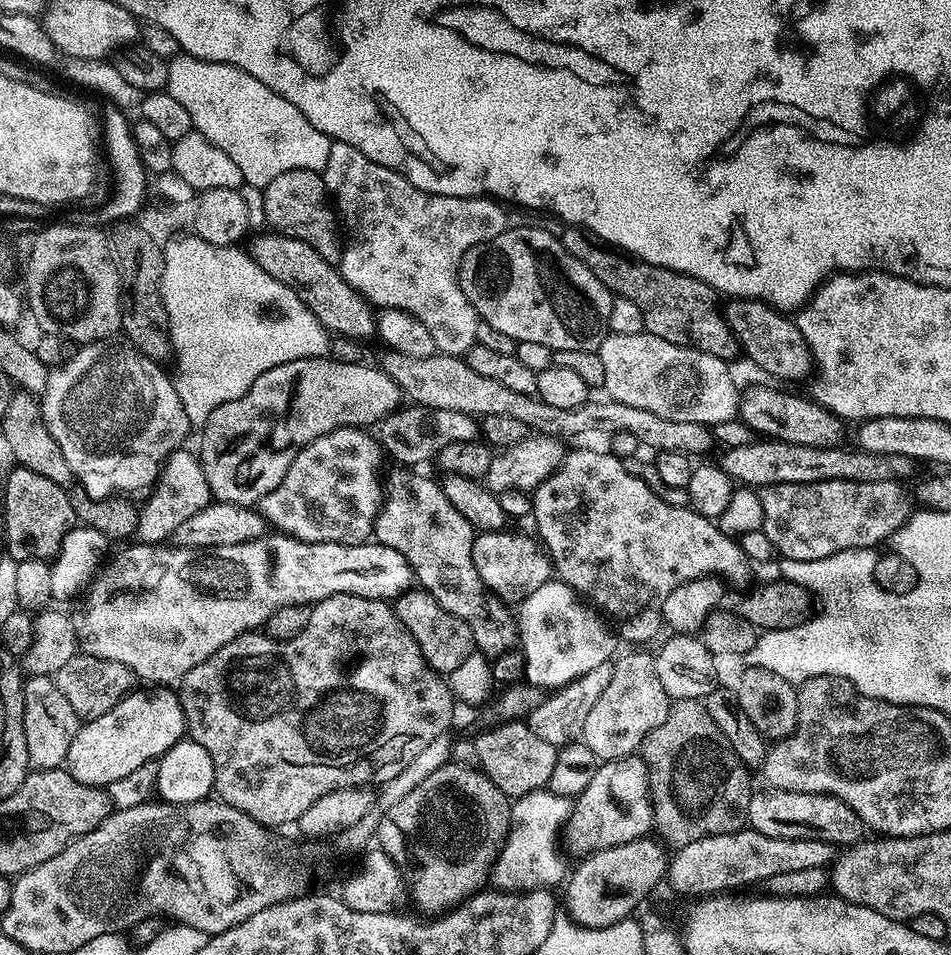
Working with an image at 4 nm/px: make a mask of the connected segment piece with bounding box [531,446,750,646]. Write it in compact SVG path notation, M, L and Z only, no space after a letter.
M580 446L577 447L577 452L570 453L561 464L559 461L551 475L548 475L531 493L531 519L533 521L536 520L536 528L540 531L540 536L538 535L539 543L544 551L547 552L555 575L563 580L565 584L570 585L589 605L599 609L609 621L612 619L616 623L616 628L614 627L615 635L621 641L629 640L632 643L629 645L644 646L647 645L644 644L647 640L654 639L659 634L660 628L662 629L660 607L662 602L666 602L666 594L670 594L670 590L678 590L678 586L682 586L682 582L690 582L699 576L723 578L729 585L744 584L748 580L750 559L740 548L739 543L733 537L726 535L713 521L708 520L705 516L699 516L699 514L692 511L691 507L679 508L678 506L670 506L667 502L662 502L662 498L658 498L658 494L654 494L650 490L650 486L646 486L646 482L634 478L634 474L630 474L630 470L626 470L624 461L619 455L616 457L611 456L612 454L608 450L591 452Z

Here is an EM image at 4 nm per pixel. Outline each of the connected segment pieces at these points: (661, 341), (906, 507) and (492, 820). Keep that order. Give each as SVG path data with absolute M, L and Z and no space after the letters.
M645 331L638 334L605 335L600 341L598 351L604 375L602 388L612 395L609 397L615 403L634 406L638 410L648 410L650 414L658 414L674 422L698 422L705 426L724 423L737 415L741 393L738 388L736 392L736 384L728 373L729 365L714 358L714 354L683 348L674 342L666 342L666 338L658 338Z
M823 480L805 484L775 484L759 489L763 531L773 549L786 559L811 562L851 548L873 548L896 532L914 513L905 485L898 480L858 482Z
M445 762L433 768L431 774L425 780L418 782L418 786L414 786L414 790L410 790L410 794L406 794L405 796L397 795L395 799L396 801L385 810L384 817L381 818L380 825L376 828L376 836L380 839L377 841L379 847L383 848L384 853L396 863L401 873L406 877L407 883L410 885L410 892L413 892L416 898L417 906L425 908L428 911L425 913L440 914L467 900L476 889L481 887L480 882L483 878L485 881L485 878L489 875L492 861L498 851L498 845L508 833L509 797L504 796L502 790L498 790L498 786L494 786L494 782L490 782L490 778L485 776L479 767Z

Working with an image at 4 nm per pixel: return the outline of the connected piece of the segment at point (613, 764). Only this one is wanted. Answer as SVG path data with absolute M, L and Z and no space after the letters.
M633 754L601 763L594 778L590 778L590 786L582 790L572 805L572 813L566 825L567 835L569 832L574 843L589 844L592 850L605 842L625 844L645 839L654 828L652 803L644 800L648 792L647 768L643 756Z

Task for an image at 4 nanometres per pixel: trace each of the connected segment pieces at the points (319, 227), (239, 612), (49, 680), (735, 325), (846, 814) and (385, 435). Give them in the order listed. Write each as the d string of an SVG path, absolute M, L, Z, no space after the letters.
M305 168L286 170L286 174L278 174L278 178L274 178L274 182L266 185L262 191L264 194L262 219L272 227L269 229L273 233L298 238L306 242L306 246L314 246L314 250L318 250L318 254L322 254L326 262L339 265L342 232L338 227L338 216L330 203L328 187L324 184L321 173Z
M266 534L254 542L246 542L238 546L214 546L213 548L177 548L164 544L129 543L112 561L107 561L106 566L99 569L98 575L92 580L87 589L88 601L84 604L84 613L78 616L78 635L83 651L90 656L98 658L110 658L110 662L122 662L132 671L133 677L140 676L152 686L172 686L184 679L185 674L194 670L198 662L206 662L210 654L222 650L231 640L239 640L251 628L267 625L269 618L282 606L294 606L295 604L314 605L322 598L330 598L334 594L354 594L362 598L374 598L375 600L391 601L410 587L410 569L406 558L398 554L390 546L379 542L365 542L363 544L335 544L334 542L318 542L308 544L305 540L296 540L293 536L283 534Z
M28 676L24 680L24 733L28 762L33 769L61 767L67 761L70 742L74 742L81 723L53 677Z
M732 298L722 308L724 321L732 335L740 343L743 355L748 355L758 367L780 380L796 380L813 369L812 352L802 338L798 326L788 320L783 311L777 310L762 300Z
M777 788L763 791L753 794L748 803L747 823L753 832L761 832L770 838L782 838L783 840L821 840L833 846L839 846L839 844L856 846L865 839L864 823L854 809L838 799L837 796L828 796L825 792L787 792Z
M401 406L396 411L389 412L378 425L378 443L381 449L387 455L389 452L400 466L420 466L416 464L423 460L431 461L440 453L442 446L450 442L475 440L477 436L477 421L458 410Z

